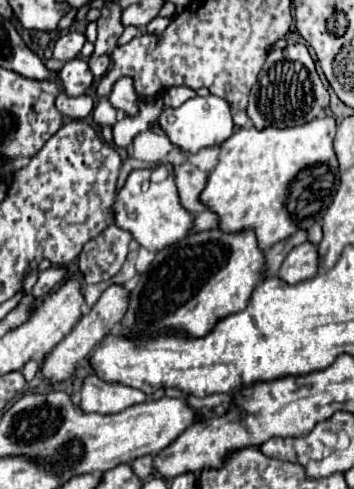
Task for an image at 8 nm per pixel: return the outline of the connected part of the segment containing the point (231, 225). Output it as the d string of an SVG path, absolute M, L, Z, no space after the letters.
M318 116L292 128L236 128L222 144L220 162L210 172L202 202L220 216L218 228L240 232L254 228L262 250L286 240L300 228L310 228L338 190L338 162L332 150L336 120Z

